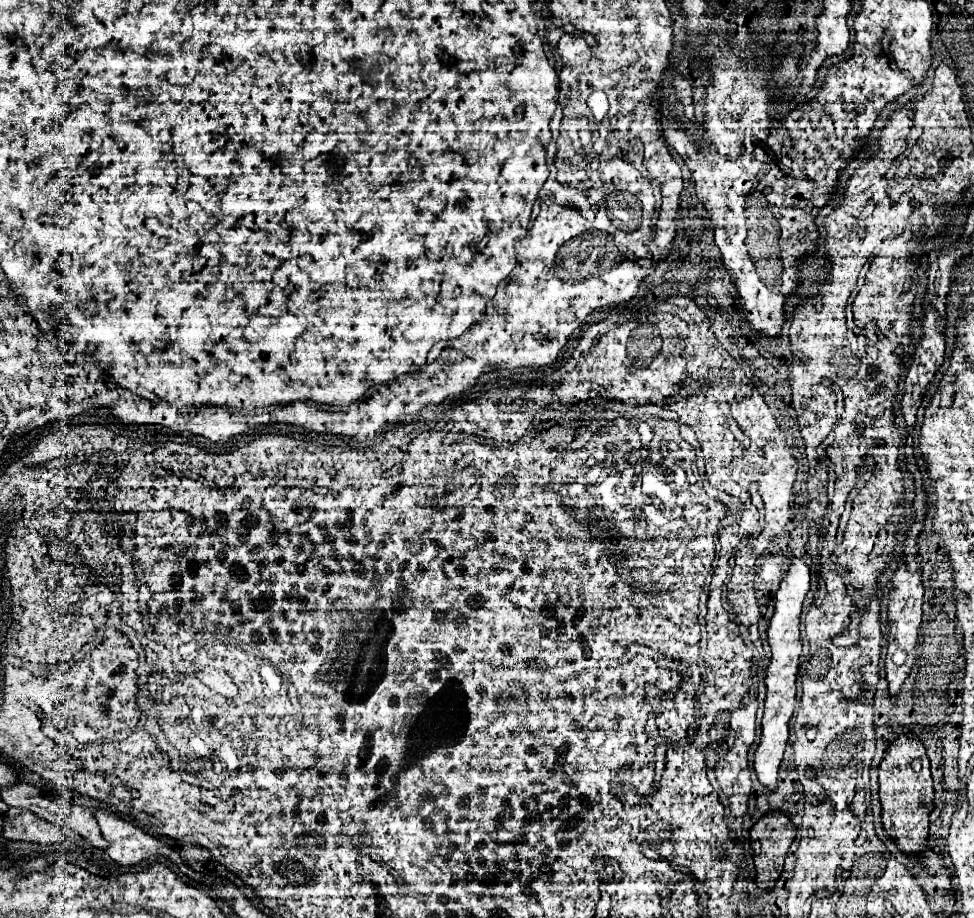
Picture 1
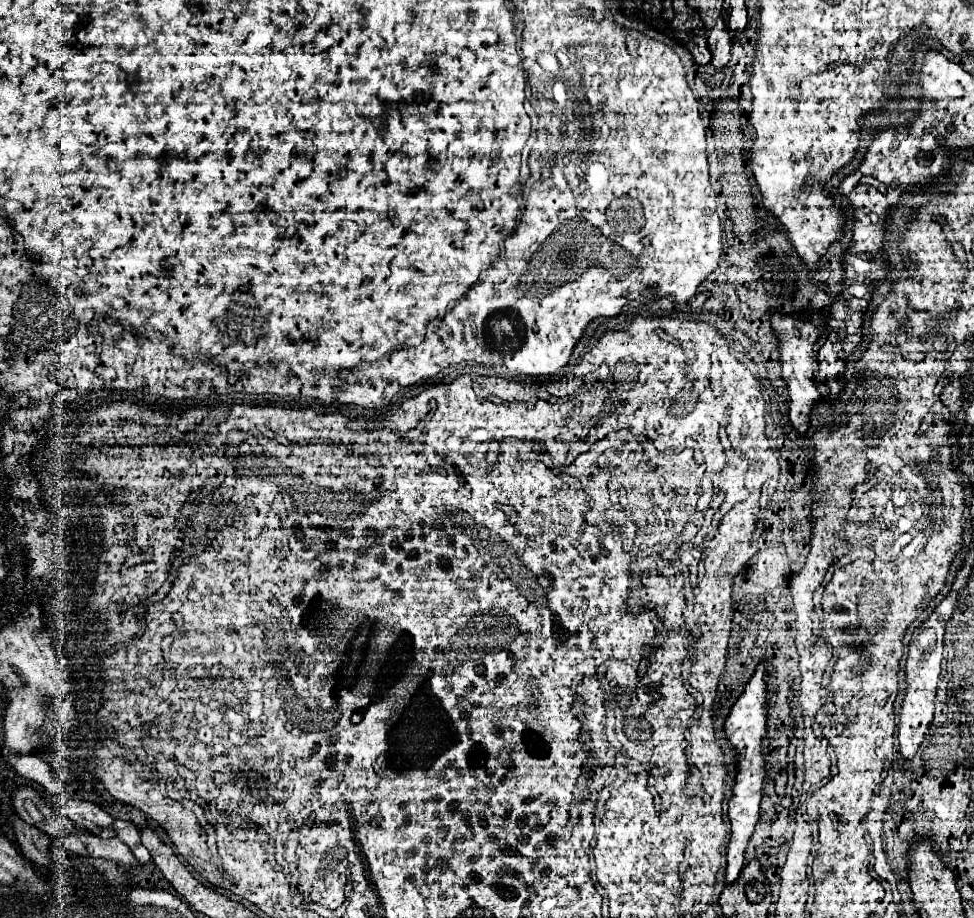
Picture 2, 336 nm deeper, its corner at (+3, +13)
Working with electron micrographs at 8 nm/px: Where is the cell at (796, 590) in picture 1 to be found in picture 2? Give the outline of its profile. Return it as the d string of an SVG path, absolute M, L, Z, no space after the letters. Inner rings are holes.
M759 663L755 675L751 677L751 681L745 685L743 695L735 701L735 705L731 707L727 719L725 719L725 733L727 739L731 743L731 747L735 749L735 759L737 759L737 777L735 777L735 785L733 785L733 795L729 799L729 819L731 819L731 841L727 845L727 873L725 873L725 881L733 883L745 861L745 847L747 841L759 821L759 803L761 803L761 789L763 789L763 779L765 779L765 761L761 755L761 743L767 735L767 691L765 691L765 663Z

